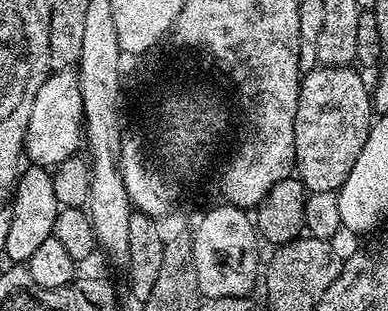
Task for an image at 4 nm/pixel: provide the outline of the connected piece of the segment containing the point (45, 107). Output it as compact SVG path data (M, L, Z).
M73 69L50 72L39 87L39 95L31 107L31 119L27 123L25 156L34 166L56 167L68 157L76 157L83 145L85 132L85 107L81 94L81 78Z

